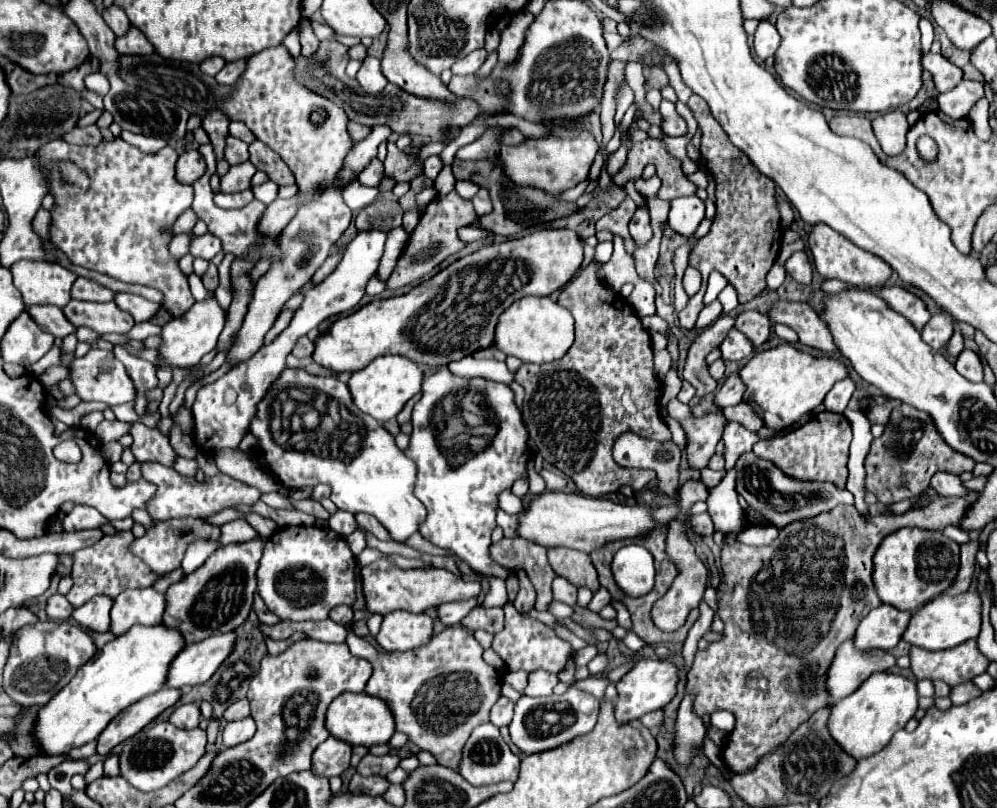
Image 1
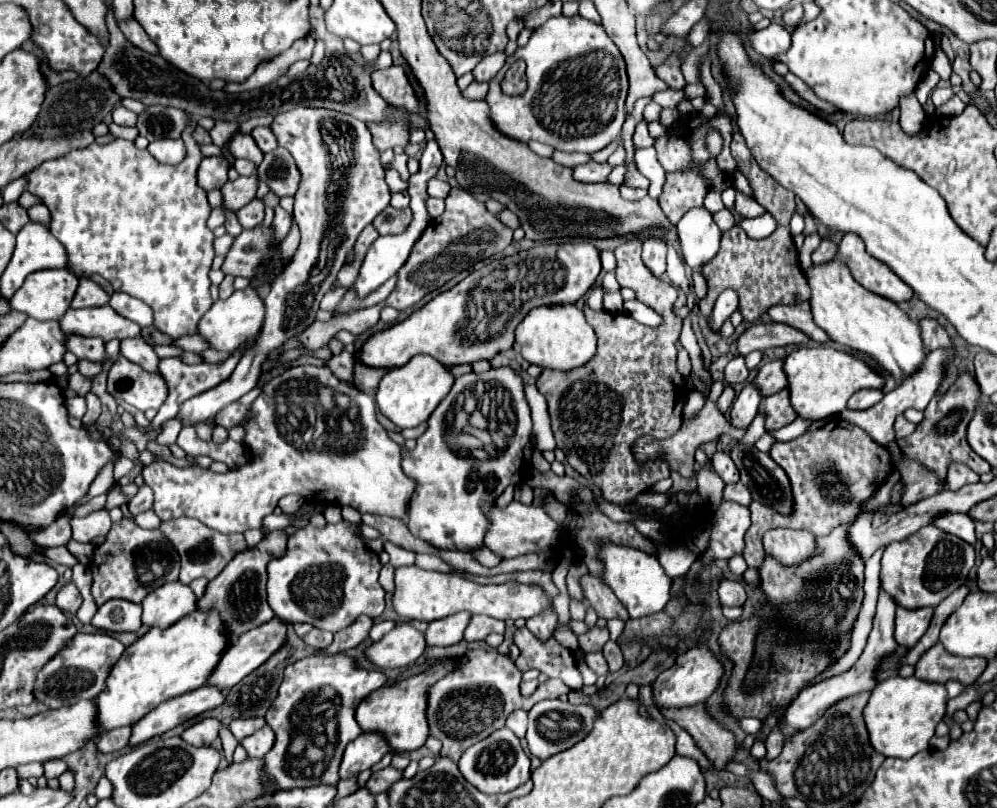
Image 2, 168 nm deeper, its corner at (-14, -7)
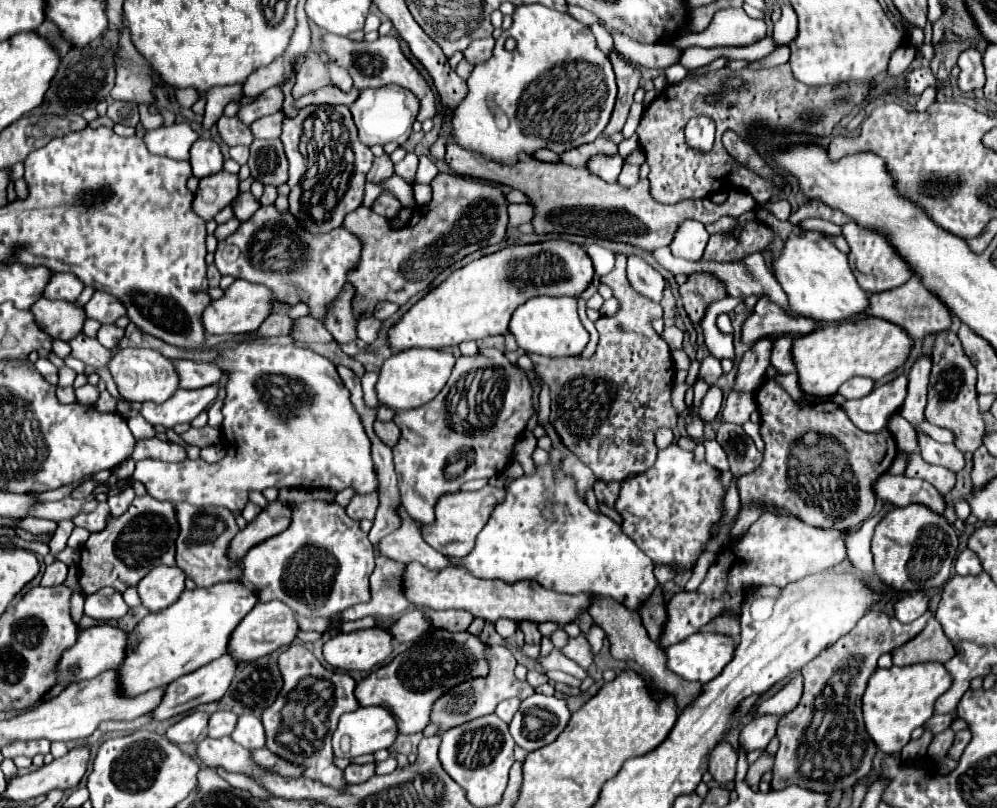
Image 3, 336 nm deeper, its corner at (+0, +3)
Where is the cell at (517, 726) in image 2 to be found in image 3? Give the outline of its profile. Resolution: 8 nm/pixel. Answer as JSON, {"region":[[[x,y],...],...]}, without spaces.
{"region":[[[509,698],[509,700],[503,700],[499,706],[497,706],[497,710],[495,710],[495,714],[503,720],[503,722],[511,722],[511,718],[515,716],[515,712],[519,710],[519,704],[521,704],[521,700],[519,698]]]}

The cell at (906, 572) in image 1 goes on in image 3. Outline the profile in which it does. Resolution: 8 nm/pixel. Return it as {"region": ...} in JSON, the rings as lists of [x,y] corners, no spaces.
{"region":[[[893,506],[875,526],[871,552],[875,572],[885,584],[907,592],[939,588],[949,580],[953,560],[957,558],[957,532],[941,514],[927,506]]]}

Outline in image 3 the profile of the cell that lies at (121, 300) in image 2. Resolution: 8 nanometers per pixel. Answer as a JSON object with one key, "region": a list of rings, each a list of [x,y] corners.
{"region":[[[95,292],[93,298],[85,304],[87,318],[93,318],[101,324],[115,324],[117,318],[125,316],[125,306],[107,292]]]}

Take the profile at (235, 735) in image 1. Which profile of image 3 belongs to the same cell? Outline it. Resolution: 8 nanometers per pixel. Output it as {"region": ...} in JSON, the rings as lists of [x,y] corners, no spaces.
{"region":[[[241,716],[231,738],[247,750],[257,750],[265,746],[265,730],[259,718],[255,716]]]}

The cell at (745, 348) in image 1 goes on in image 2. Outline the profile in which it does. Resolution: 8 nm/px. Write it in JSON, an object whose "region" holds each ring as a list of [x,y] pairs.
{"region":[[[735,356],[727,366],[725,366],[725,382],[727,384],[739,384],[745,382],[749,376],[749,368],[745,366],[743,356]]]}

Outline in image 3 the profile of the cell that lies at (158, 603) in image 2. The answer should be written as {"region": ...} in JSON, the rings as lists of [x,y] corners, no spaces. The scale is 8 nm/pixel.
{"region":[[[155,566],[137,586],[143,606],[159,612],[177,602],[185,590],[185,572],[179,566]]]}

